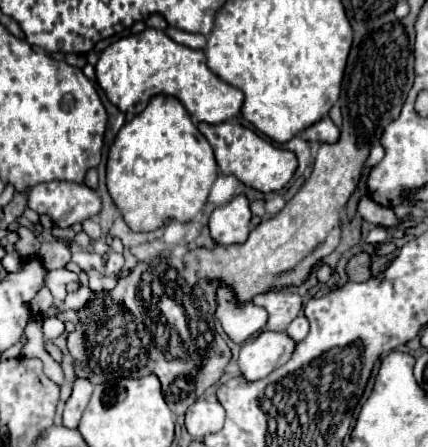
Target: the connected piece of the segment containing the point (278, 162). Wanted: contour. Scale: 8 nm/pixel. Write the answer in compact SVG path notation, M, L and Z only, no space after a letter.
M199 123L199 131L211 143L221 173L237 177L243 185L247 185L255 191L271 193L271 191L283 189L297 169L297 159L291 151L275 147L271 141L259 137L257 133L253 133L251 129L247 129L239 123L221 123L221 125Z

